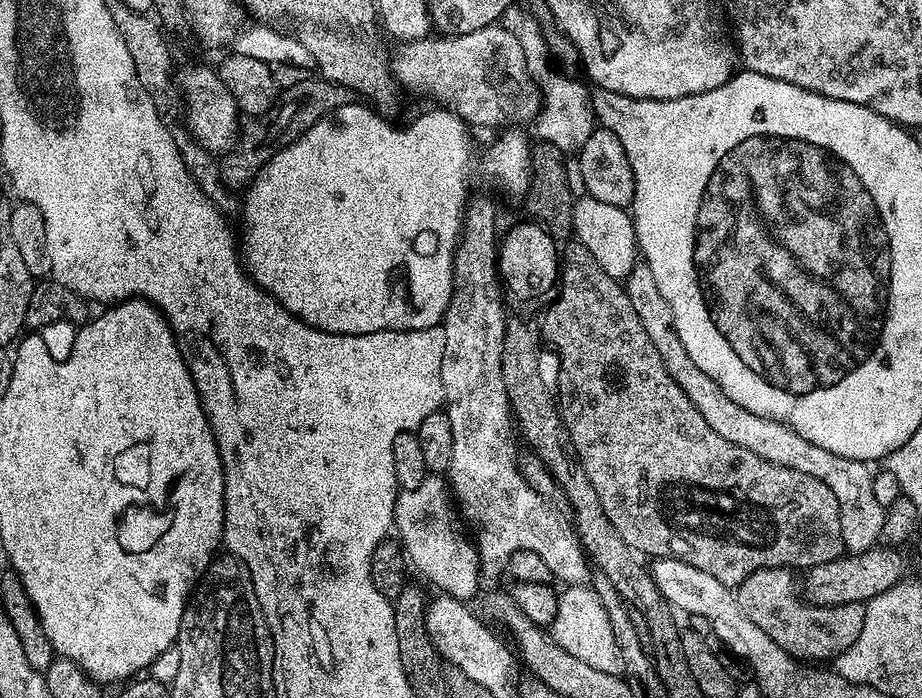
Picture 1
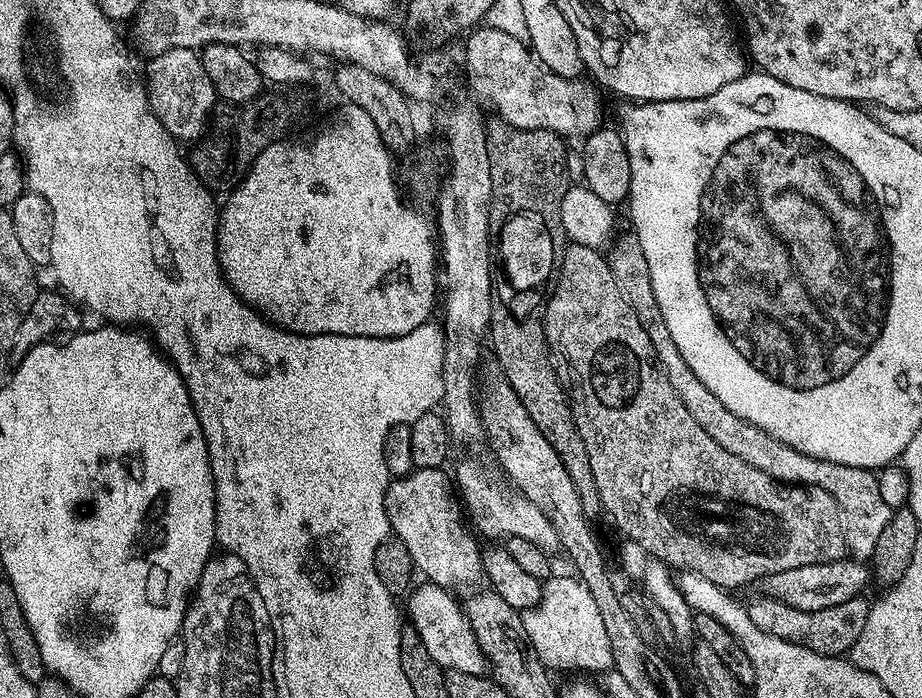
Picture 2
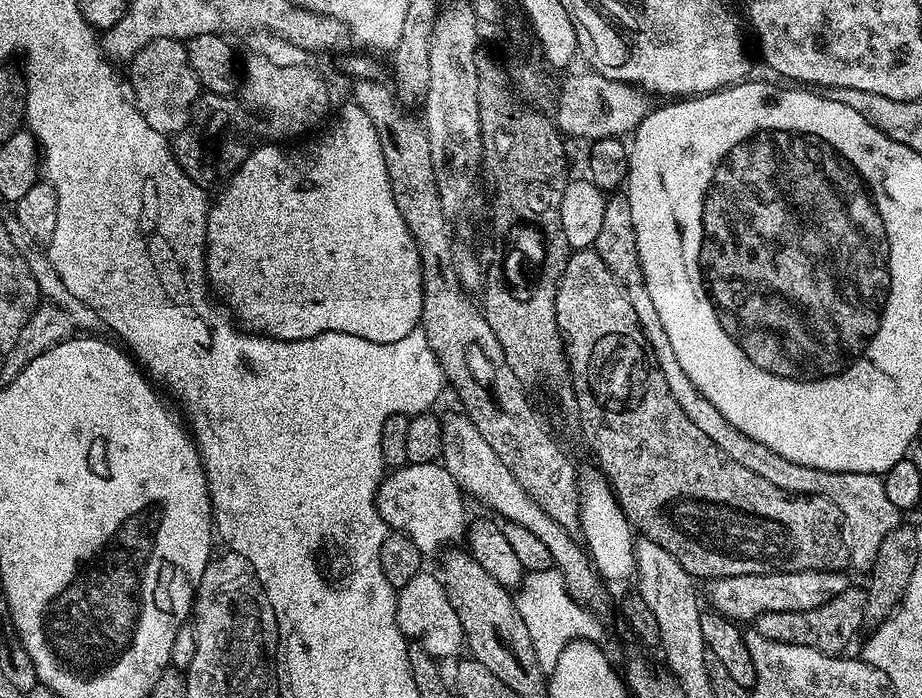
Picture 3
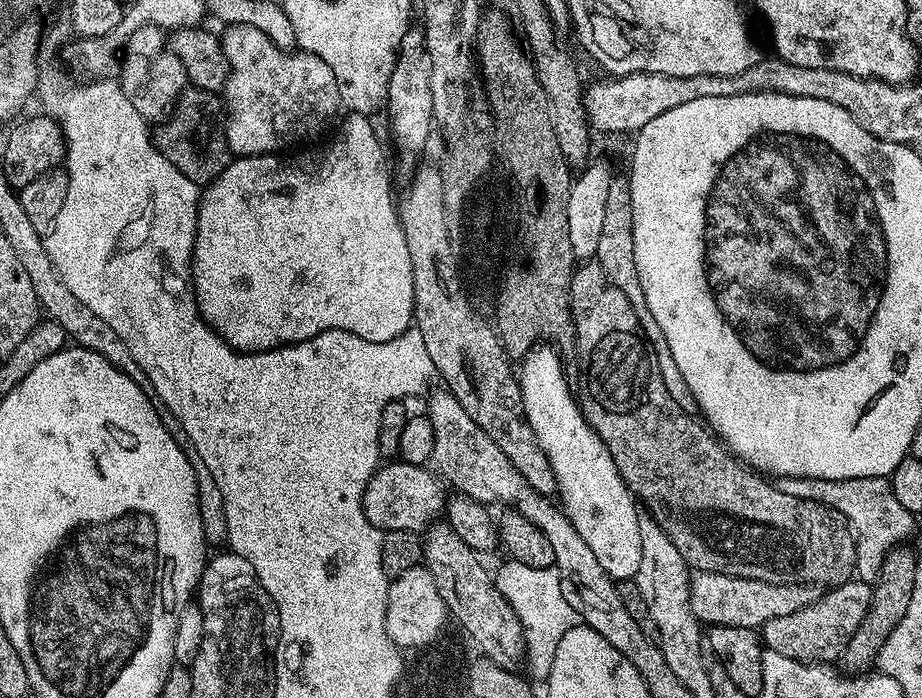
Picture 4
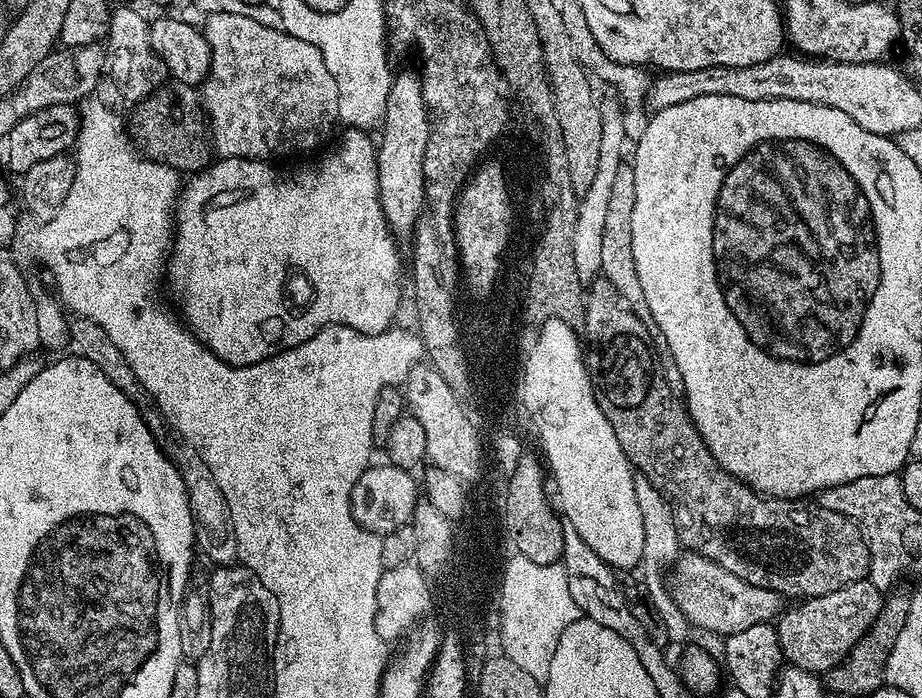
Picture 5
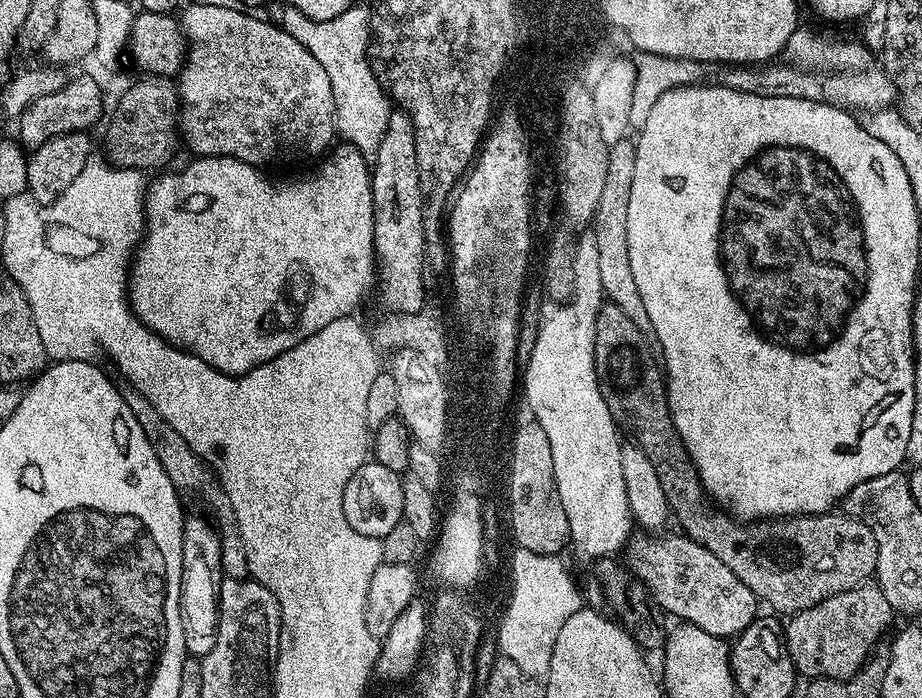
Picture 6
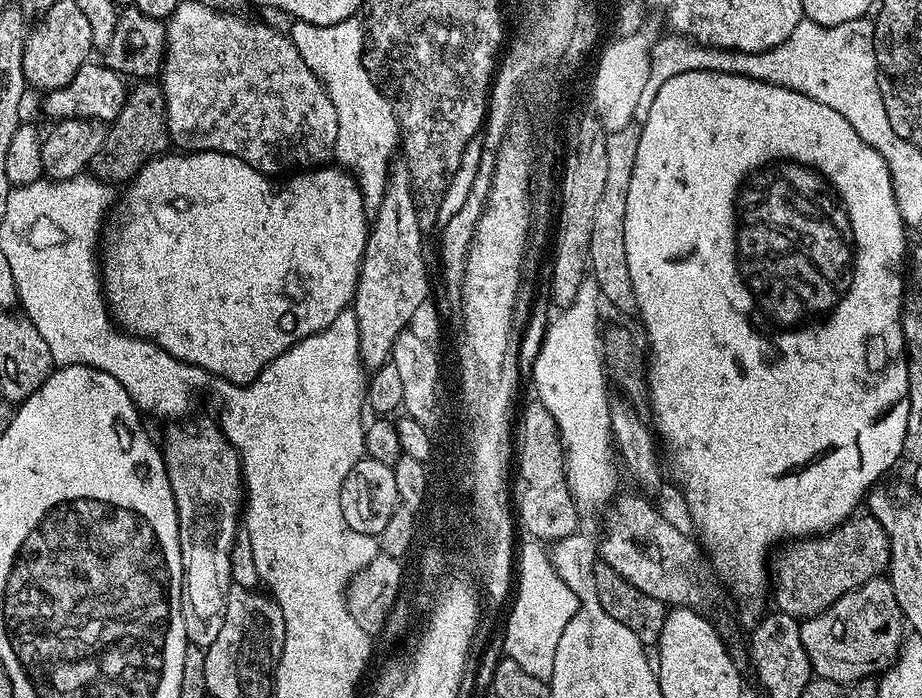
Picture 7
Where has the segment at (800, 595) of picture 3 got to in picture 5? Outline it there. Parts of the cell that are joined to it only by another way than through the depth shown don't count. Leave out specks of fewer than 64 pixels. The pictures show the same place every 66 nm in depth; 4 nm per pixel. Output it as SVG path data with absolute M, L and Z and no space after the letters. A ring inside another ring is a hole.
M685 551L677 559L670 572L670 584L674 602L678 610L686 614L689 625L704 632L717 632L720 638L738 634L738 630L747 630L750 626L772 624L786 608L785 597L774 590L750 586L750 582L742 582L738 574L722 570L718 562L710 562L696 552Z

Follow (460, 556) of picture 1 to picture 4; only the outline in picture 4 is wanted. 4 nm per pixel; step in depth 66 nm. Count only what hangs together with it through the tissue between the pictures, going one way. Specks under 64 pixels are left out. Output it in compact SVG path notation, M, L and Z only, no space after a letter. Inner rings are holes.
M388 462L377 467L364 491L364 513L374 527L388 534L401 534L400 532L420 534L445 511L445 485L435 475L432 477L428 470L419 464L403 462Z

